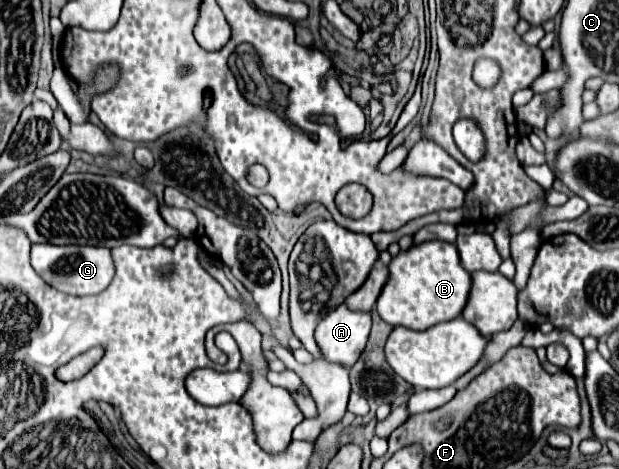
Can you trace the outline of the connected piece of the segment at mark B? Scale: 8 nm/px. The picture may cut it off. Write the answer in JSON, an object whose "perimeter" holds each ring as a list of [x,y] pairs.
{"perimeter":[[[433,240],[413,244],[389,262],[389,278],[377,298],[379,316],[391,326],[427,330],[435,324],[457,318],[471,290],[471,274],[461,266],[455,244]]]}

